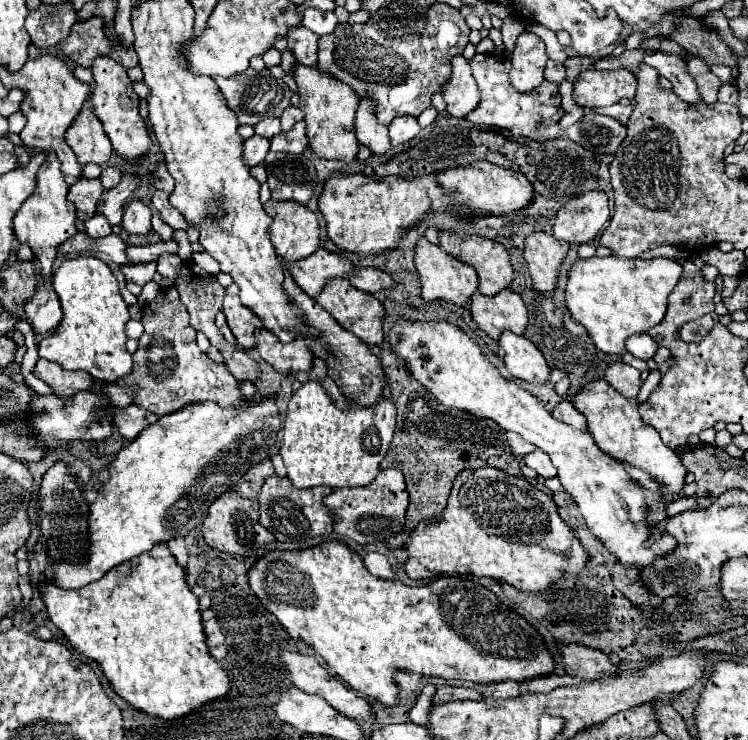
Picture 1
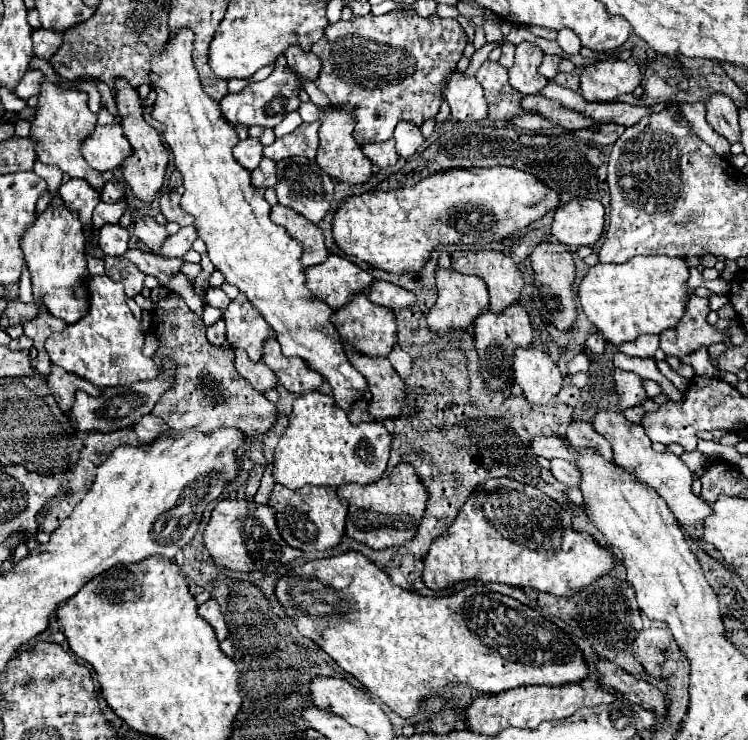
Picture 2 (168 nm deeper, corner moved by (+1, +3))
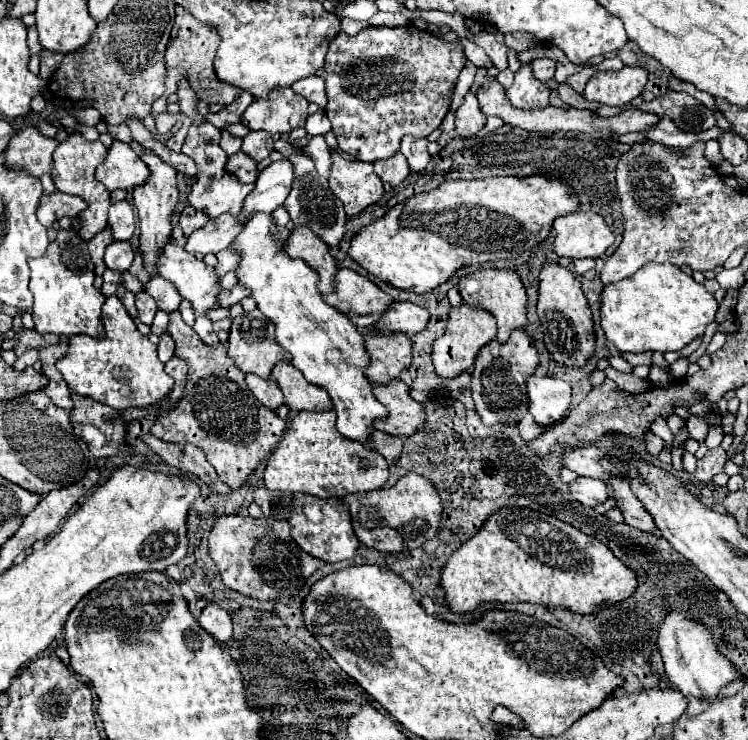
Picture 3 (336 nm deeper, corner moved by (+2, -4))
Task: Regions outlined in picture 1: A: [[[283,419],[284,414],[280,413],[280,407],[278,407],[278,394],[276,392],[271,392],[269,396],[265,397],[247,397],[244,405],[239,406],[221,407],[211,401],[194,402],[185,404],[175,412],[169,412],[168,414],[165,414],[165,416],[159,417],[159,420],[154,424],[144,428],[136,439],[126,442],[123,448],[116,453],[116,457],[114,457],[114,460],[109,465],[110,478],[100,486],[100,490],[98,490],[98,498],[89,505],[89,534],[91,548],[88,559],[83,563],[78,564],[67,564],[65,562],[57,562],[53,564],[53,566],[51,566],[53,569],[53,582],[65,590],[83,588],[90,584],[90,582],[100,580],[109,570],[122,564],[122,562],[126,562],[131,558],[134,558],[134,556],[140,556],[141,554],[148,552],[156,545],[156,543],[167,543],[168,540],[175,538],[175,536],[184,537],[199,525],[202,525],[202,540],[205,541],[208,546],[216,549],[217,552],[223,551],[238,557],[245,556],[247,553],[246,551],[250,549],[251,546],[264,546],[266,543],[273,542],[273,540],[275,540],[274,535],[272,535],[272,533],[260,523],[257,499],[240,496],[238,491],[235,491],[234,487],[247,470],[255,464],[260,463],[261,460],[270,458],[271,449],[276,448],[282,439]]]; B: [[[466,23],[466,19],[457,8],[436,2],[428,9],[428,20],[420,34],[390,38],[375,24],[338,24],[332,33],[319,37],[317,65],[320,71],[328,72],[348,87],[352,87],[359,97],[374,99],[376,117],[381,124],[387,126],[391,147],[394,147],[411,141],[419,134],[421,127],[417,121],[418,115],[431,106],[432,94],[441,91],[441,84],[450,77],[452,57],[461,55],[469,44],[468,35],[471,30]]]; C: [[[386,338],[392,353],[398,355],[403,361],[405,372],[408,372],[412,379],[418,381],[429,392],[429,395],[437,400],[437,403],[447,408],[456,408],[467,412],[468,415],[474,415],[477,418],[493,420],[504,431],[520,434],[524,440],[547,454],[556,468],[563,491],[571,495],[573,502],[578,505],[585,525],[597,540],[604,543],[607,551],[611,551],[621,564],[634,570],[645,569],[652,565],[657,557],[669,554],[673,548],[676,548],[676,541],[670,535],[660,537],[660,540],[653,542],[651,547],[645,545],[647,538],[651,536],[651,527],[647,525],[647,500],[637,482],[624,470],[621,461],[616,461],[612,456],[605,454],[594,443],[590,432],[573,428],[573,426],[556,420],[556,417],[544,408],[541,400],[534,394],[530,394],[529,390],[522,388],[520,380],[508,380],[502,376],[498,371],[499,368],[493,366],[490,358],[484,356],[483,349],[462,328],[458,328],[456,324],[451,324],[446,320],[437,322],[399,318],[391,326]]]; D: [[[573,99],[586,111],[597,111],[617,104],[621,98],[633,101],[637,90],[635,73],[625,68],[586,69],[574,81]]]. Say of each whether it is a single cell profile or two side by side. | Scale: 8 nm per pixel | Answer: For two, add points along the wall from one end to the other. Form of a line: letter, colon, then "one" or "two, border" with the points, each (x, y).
A: two, border (233, 489), (221, 492), (211, 502), (207, 507), (201, 524)
B: two, border (416, 117), (408, 114), (397, 116), (387, 127)
C: one
D: one

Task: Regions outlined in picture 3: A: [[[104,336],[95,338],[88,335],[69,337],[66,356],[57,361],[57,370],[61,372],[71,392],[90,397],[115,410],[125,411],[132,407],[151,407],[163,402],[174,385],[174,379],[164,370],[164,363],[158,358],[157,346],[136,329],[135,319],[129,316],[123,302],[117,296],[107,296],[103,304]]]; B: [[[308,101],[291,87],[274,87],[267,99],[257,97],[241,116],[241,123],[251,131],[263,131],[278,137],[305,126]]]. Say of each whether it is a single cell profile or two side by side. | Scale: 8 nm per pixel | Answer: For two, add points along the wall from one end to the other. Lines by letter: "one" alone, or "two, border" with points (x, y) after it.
A: one
B: one

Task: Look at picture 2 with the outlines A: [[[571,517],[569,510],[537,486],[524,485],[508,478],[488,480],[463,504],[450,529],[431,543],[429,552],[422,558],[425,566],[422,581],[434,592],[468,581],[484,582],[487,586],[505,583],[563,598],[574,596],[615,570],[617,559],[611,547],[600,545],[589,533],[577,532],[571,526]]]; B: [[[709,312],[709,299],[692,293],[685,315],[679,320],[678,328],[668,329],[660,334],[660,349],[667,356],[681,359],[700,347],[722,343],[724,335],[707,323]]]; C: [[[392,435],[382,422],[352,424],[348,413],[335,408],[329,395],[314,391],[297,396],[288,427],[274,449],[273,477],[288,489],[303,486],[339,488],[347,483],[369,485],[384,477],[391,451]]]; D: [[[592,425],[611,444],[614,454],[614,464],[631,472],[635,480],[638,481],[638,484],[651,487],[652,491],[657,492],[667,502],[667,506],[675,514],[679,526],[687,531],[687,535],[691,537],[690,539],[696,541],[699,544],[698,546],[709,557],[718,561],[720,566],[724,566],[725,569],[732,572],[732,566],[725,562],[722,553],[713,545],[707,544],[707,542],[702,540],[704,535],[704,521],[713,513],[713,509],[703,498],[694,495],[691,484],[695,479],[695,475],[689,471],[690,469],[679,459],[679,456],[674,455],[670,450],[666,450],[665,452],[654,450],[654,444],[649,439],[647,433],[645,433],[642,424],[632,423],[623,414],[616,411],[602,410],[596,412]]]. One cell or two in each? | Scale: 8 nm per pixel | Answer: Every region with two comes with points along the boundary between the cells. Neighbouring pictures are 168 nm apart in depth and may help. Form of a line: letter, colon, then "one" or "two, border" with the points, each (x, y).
A: one
B: one
C: one
D: one

